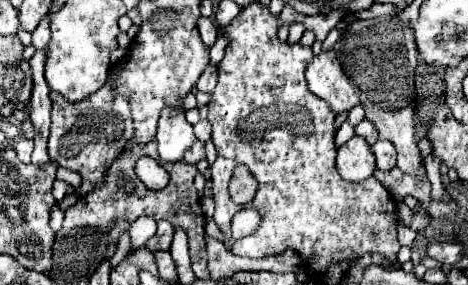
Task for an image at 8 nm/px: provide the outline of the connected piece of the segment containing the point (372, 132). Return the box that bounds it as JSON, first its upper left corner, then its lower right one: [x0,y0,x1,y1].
[356,118,378,146]

